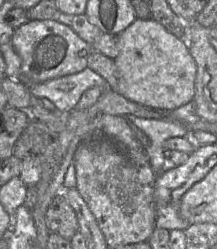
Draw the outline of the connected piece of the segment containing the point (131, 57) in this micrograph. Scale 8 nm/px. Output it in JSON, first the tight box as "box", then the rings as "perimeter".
{"box":[114,18,197,111],"perimeter":[[[137,18],[119,35],[119,54],[114,59],[118,70],[118,93],[124,98],[142,105],[172,111],[193,100],[197,65],[185,42],[170,33],[155,20]]]}

